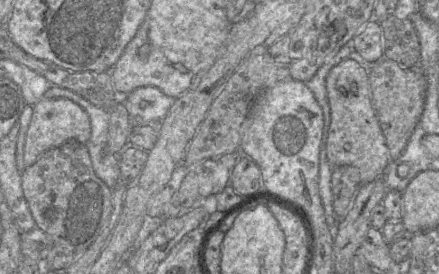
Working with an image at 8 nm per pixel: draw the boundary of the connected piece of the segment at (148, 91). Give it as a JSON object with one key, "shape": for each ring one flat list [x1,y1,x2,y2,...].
{"shape":[[144,86,131,91,124,101,126,102,132,128,135,125,161,122,175,100,175,98,167,96,154,86]]}

